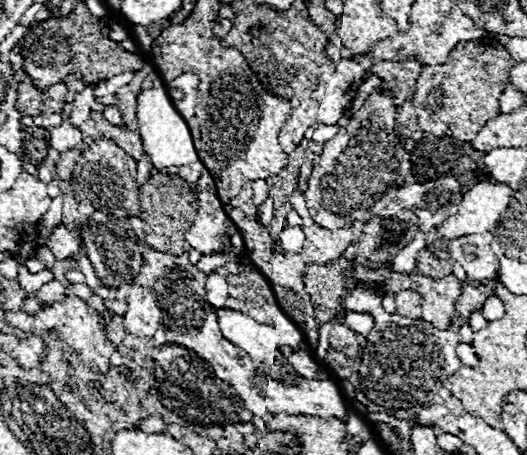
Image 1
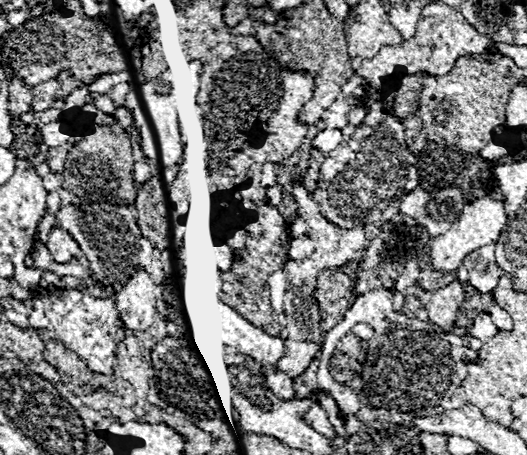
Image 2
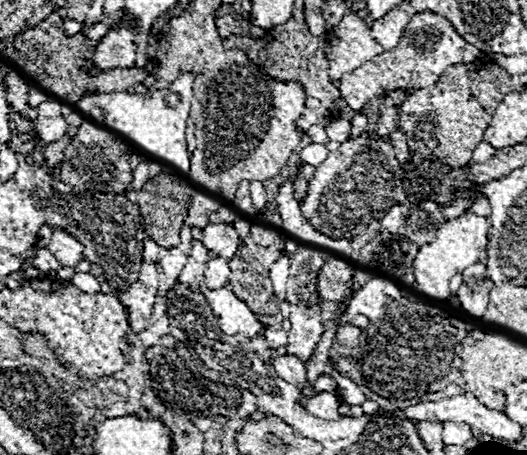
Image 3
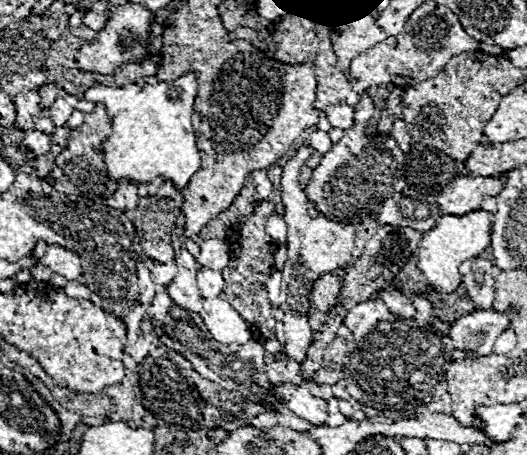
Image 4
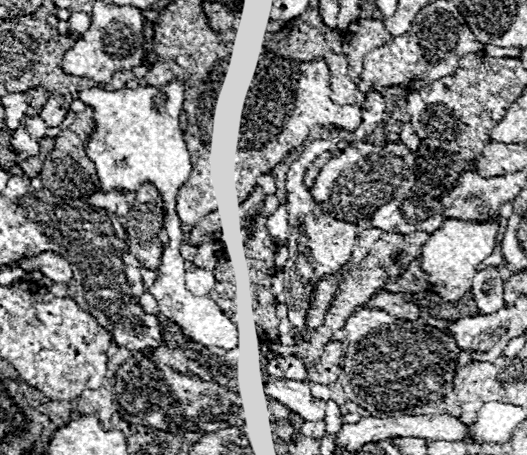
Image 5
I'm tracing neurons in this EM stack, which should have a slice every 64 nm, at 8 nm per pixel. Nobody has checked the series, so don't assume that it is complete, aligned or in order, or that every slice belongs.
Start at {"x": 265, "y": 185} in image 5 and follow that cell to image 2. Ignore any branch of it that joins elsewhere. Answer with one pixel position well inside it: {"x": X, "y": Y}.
{"x": 269, "y": 172}

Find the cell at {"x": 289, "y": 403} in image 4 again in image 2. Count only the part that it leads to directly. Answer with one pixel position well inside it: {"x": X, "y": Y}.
{"x": 317, "y": 419}

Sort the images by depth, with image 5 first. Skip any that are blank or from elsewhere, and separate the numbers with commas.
5, 4, 3, 2, 1

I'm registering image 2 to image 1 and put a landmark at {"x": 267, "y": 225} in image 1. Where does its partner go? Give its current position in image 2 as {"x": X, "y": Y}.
{"x": 279, "y": 207}

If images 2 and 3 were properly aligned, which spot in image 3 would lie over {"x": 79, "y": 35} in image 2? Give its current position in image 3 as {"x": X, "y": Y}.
{"x": 63, "y": 51}

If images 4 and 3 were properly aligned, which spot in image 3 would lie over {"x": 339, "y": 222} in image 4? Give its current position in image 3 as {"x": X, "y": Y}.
{"x": 332, "y": 235}

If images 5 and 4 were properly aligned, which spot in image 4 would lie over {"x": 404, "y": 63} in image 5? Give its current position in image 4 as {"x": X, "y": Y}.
{"x": 394, "y": 63}

